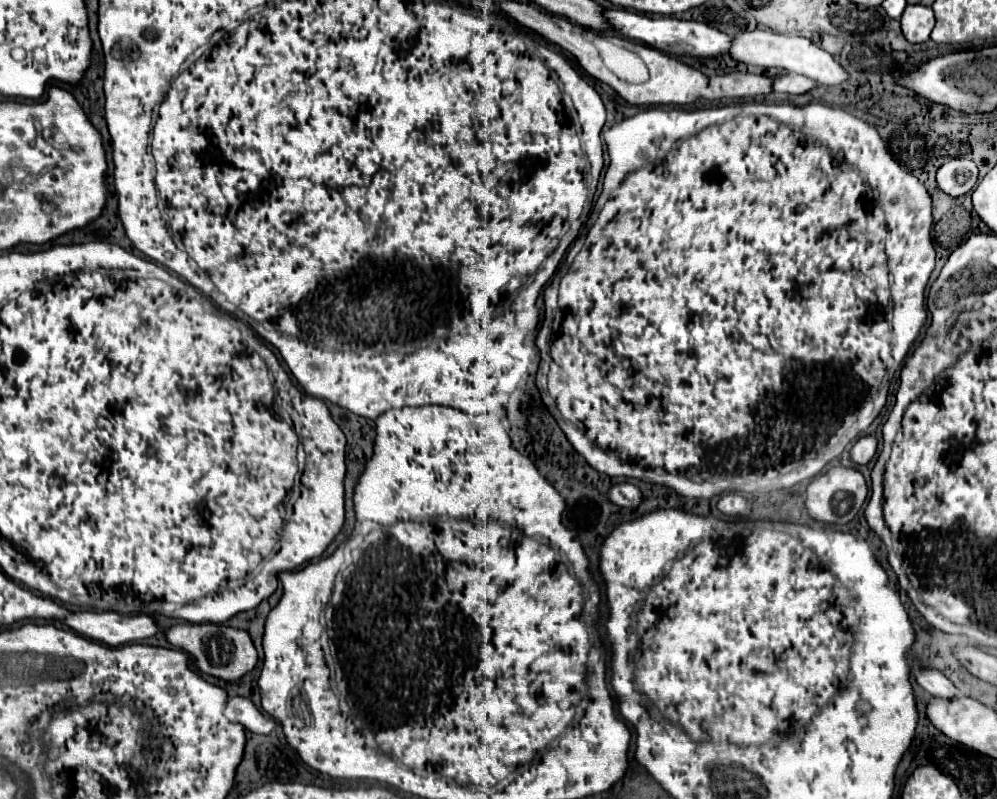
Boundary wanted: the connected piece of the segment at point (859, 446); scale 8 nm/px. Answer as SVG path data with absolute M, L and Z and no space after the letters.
M862 436L850 450L850 460L854 466L868 464L876 454L876 438L874 436Z

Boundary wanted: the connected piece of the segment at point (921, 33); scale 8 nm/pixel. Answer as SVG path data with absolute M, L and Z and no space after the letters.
M906 6L902 14L902 34L908 42L920 44L930 38L930 32L934 28L934 12L930 6Z

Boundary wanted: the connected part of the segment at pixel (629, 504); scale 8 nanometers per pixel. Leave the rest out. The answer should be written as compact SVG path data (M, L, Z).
M624 482L624 484L612 486L610 500L614 500L614 504L622 508L638 508L642 504L642 492L638 486Z

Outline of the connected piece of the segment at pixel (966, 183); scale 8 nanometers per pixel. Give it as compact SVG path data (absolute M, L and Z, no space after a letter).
M966 158L948 160L944 166L940 166L936 174L938 188L952 198L958 198L970 192L976 186L976 180L978 180L978 168L974 162Z

